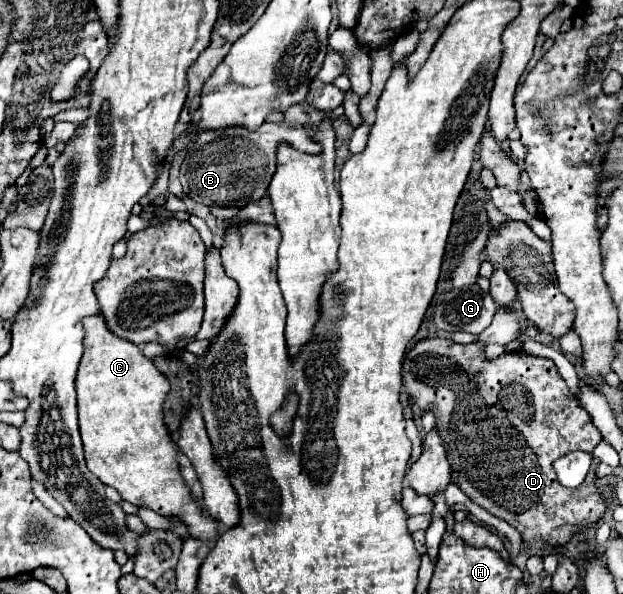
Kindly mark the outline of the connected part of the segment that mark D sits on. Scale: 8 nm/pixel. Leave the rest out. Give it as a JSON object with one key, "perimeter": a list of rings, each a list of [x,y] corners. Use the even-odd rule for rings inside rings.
{"perimeter":[[[424,338],[418,340],[410,352],[406,352],[402,364],[402,384],[404,392],[422,412],[434,412],[436,428],[440,436],[444,436],[442,440],[446,440],[444,446],[448,450],[448,462],[452,466],[452,482],[478,506],[514,526],[522,534],[526,544],[532,544],[536,540],[546,540],[552,546],[564,544],[576,532],[576,526],[590,526],[602,518],[606,502],[596,484],[596,468],[600,460],[592,458],[592,470],[578,488],[562,486],[552,468],[554,460],[574,450],[592,454],[602,438],[600,432],[594,430],[590,414],[568,390],[552,360],[514,352],[486,362],[484,348],[480,344],[456,344],[444,338]],[[452,436],[462,438],[450,442]]]}

